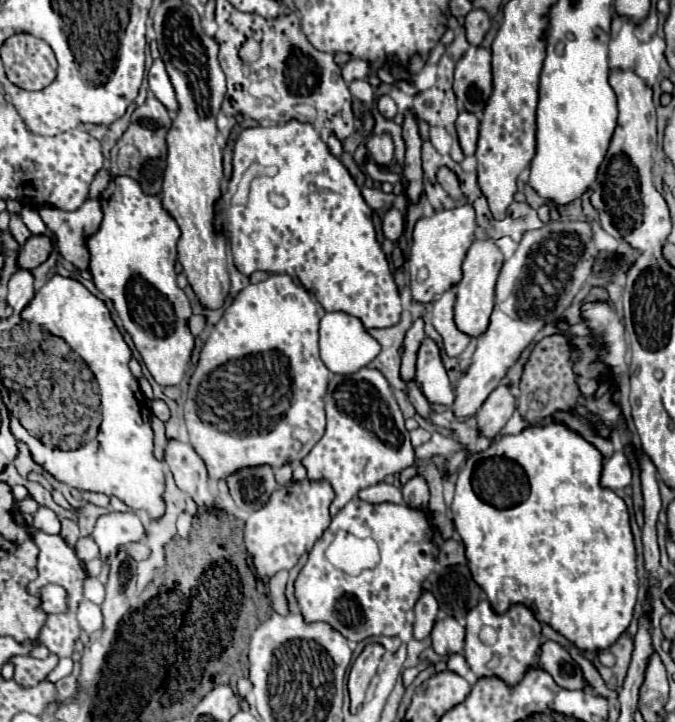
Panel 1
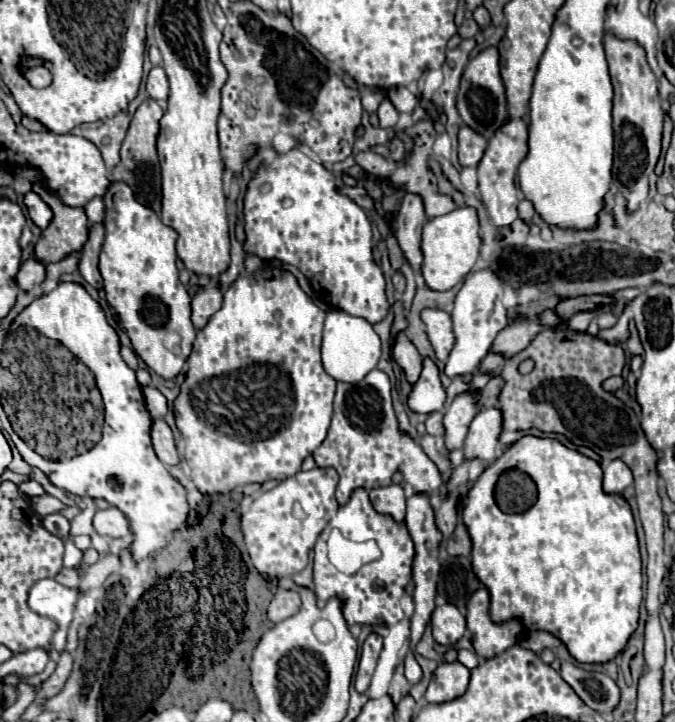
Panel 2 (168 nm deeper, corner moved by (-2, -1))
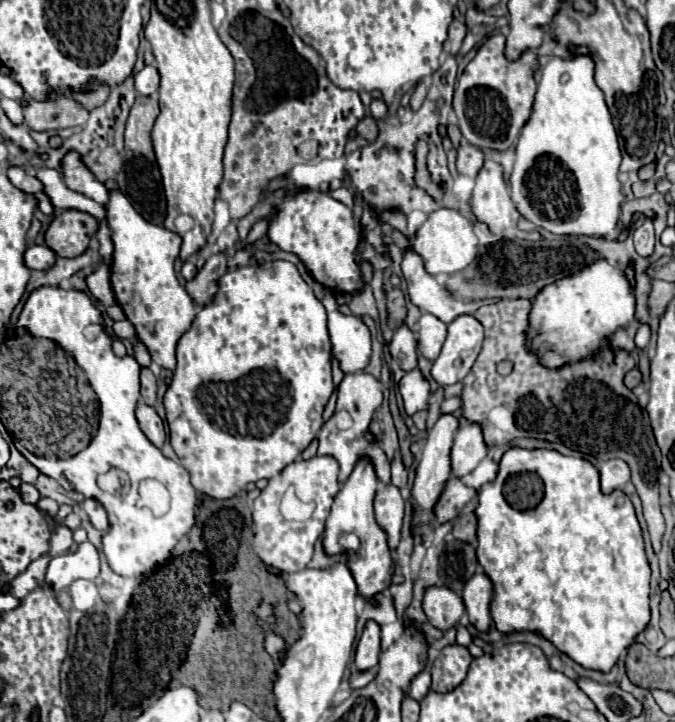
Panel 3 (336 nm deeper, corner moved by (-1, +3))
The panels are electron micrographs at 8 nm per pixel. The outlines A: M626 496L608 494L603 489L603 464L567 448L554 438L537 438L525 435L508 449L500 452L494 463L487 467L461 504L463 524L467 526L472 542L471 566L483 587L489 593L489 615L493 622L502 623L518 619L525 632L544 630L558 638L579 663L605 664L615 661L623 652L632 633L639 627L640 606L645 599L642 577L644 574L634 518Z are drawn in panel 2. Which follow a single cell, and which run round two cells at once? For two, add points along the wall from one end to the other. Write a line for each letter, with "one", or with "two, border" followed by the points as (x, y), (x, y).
A: one

